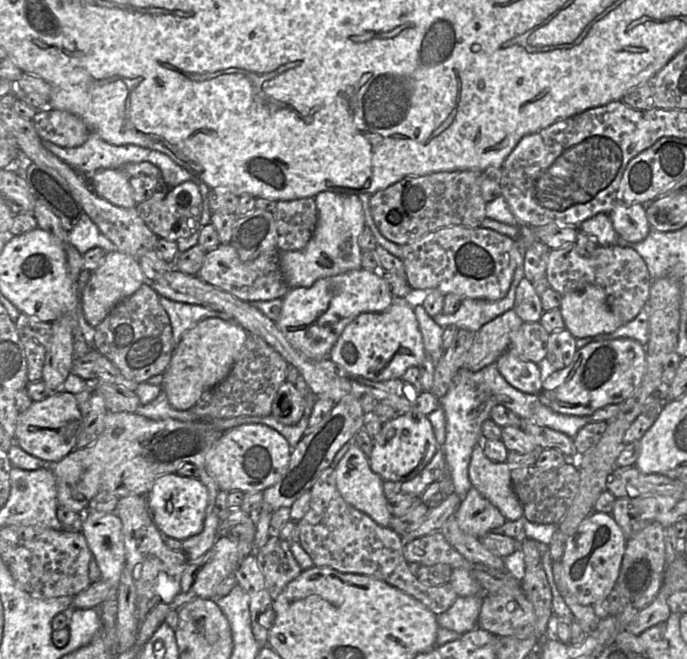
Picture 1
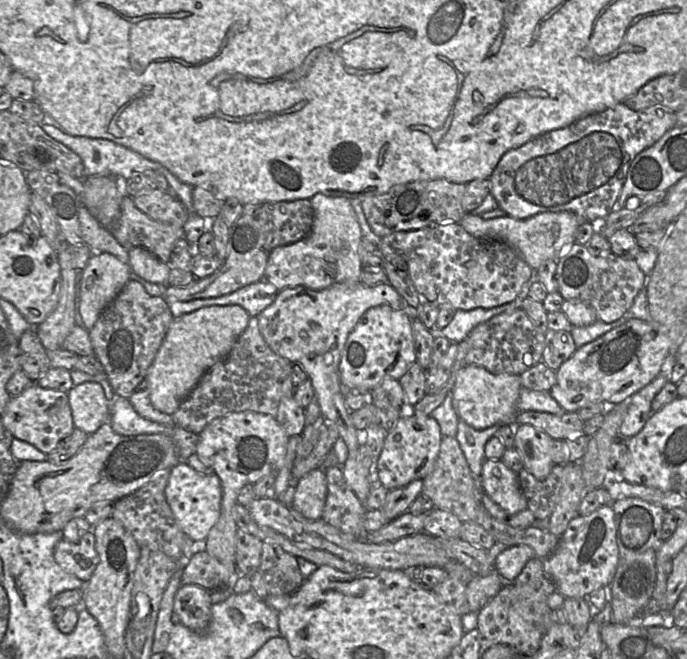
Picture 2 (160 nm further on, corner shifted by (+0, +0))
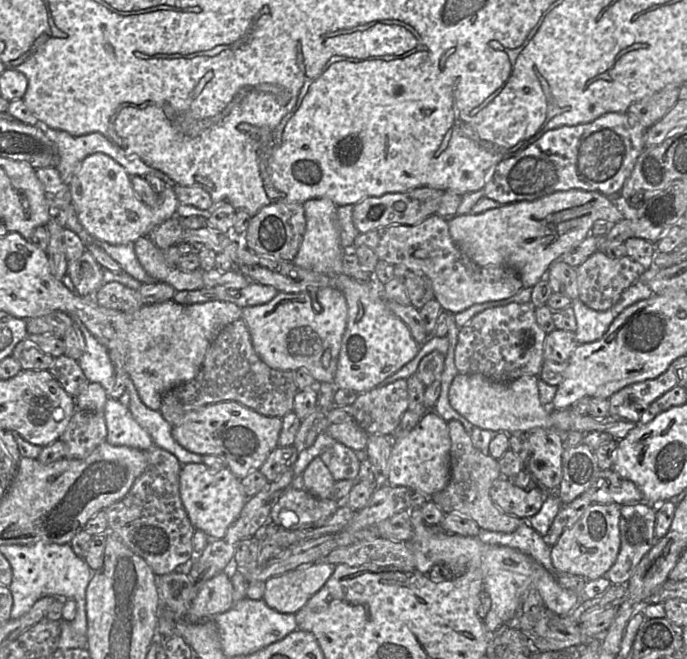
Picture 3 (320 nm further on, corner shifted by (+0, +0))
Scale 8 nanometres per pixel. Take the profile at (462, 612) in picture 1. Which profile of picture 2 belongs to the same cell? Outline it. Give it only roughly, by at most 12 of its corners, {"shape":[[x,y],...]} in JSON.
{"shape":[[494,569],[466,585],[470,612],[480,611],[506,584]]}

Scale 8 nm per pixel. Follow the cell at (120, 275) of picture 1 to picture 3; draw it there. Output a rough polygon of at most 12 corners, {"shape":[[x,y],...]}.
{"shape":[[87,250],[67,262],[75,293],[95,295],[103,285],[102,267]]}

